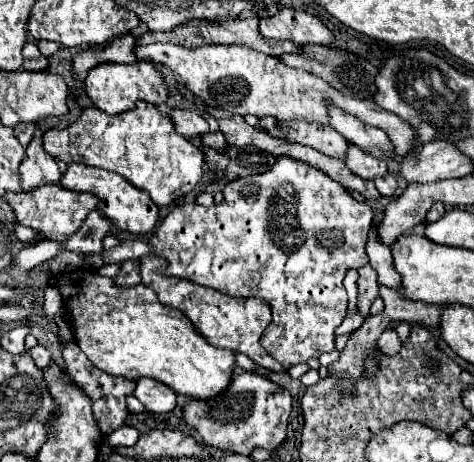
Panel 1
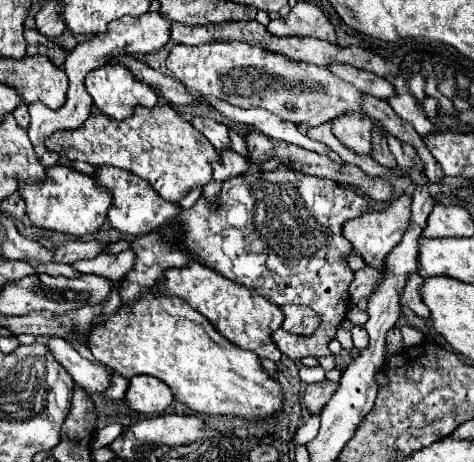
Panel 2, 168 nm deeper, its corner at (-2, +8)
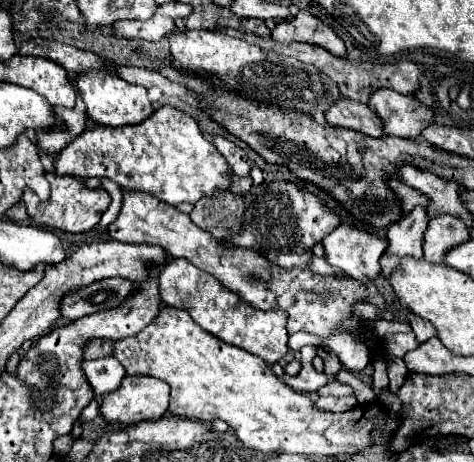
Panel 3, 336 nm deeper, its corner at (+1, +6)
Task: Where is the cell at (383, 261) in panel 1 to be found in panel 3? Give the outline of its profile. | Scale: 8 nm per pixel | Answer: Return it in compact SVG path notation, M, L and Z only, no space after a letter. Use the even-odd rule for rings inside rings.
M408 314L408 320L410 320L410 326L416 334L416 340L422 344L426 340L430 340L432 336L436 336L436 330L434 326L430 326L430 322L426 322L424 318L418 318L416 314Z

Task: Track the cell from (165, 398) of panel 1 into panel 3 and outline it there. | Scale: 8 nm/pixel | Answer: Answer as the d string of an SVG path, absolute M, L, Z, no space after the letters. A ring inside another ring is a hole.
M124 376L118 390L100 396L100 416L106 422L120 422L126 426L138 424L142 420L158 420L168 408L168 384L154 376Z

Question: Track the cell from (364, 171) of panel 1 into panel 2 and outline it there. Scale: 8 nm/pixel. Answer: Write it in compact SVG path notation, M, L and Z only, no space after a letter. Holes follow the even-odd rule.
M343 114L337 120L333 120L333 134L351 150L355 150L357 154L371 154L371 130L373 130L373 122L365 116L365 114Z

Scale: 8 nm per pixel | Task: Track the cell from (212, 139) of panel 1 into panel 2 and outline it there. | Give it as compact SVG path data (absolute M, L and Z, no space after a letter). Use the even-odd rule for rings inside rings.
M233 148L219 152L219 160L213 164L213 180L225 182L229 176L239 176L247 168L247 160L239 156Z

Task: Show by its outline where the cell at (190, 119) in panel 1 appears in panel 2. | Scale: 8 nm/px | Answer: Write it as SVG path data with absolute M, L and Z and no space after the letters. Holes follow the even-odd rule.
M193 116L191 124L201 130L201 134L217 148L217 150L225 150L229 148L229 136L227 136L227 126L219 124L213 118L201 118L201 116Z

